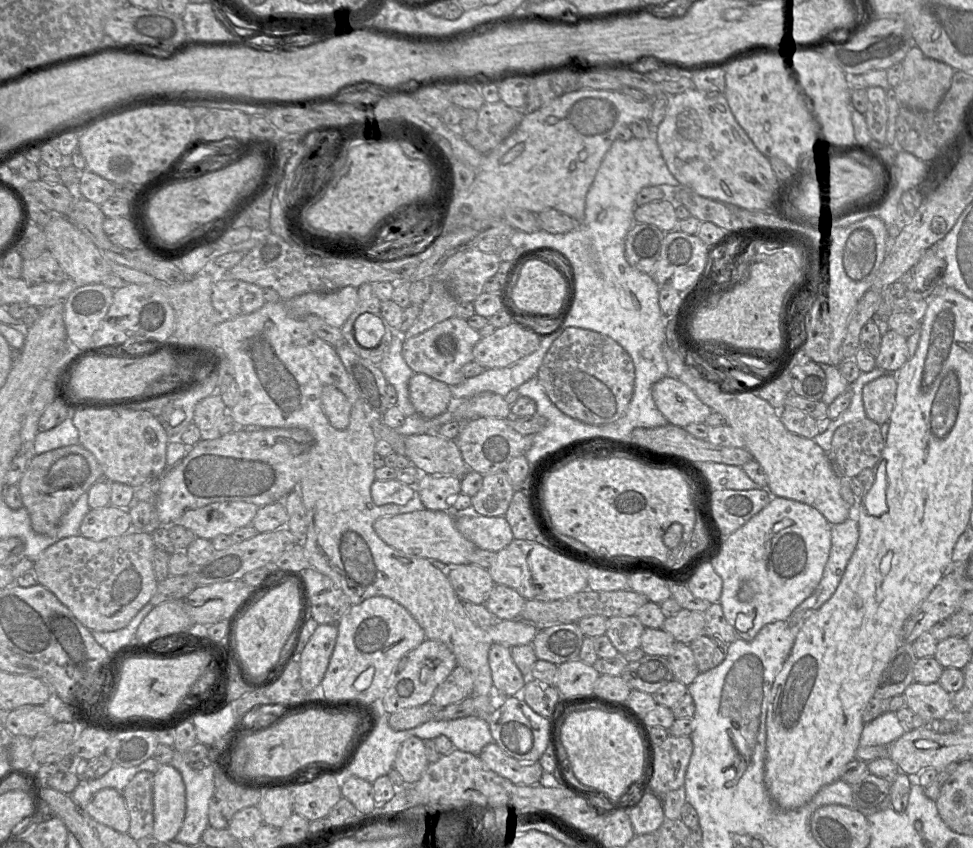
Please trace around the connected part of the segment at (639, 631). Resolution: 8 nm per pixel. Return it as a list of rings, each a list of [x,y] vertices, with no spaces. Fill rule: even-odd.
[[[636,615],[616,616],[608,619],[605,634],[619,653],[626,653],[641,647],[645,628]]]

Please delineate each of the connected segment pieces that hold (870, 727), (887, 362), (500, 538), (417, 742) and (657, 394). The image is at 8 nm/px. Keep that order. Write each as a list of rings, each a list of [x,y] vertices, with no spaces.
[[[884,712],[864,725],[859,747],[888,746],[905,732],[907,730],[900,723],[895,712]]]
[[[882,325],[882,339],[878,355],[875,357],[876,368],[889,373],[897,372],[909,359],[907,338]]]
[[[473,512],[455,515],[456,528],[477,548],[498,552],[514,540],[504,516],[482,516]]]
[[[410,737],[400,745],[393,768],[400,773],[405,783],[415,783],[428,765],[423,740]]]
[[[669,376],[653,385],[652,397],[668,423],[680,427],[703,423],[714,412],[686,384]]]

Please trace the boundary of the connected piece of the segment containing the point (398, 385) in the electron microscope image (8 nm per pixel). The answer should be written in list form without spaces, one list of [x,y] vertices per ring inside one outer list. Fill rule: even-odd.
[[[393,329],[390,348],[378,364],[378,367],[387,382],[392,385],[397,392],[396,406],[405,417],[409,417],[415,414],[415,409],[409,395],[409,381],[414,372],[402,356],[402,346],[405,339],[405,333],[400,332],[398,329]]]

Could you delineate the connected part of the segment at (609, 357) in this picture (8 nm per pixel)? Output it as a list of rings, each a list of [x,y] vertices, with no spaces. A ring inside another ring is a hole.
[[[568,327],[547,351],[537,378],[563,413],[587,424],[604,425],[626,413],[634,391],[635,366],[627,351],[611,337]]]

